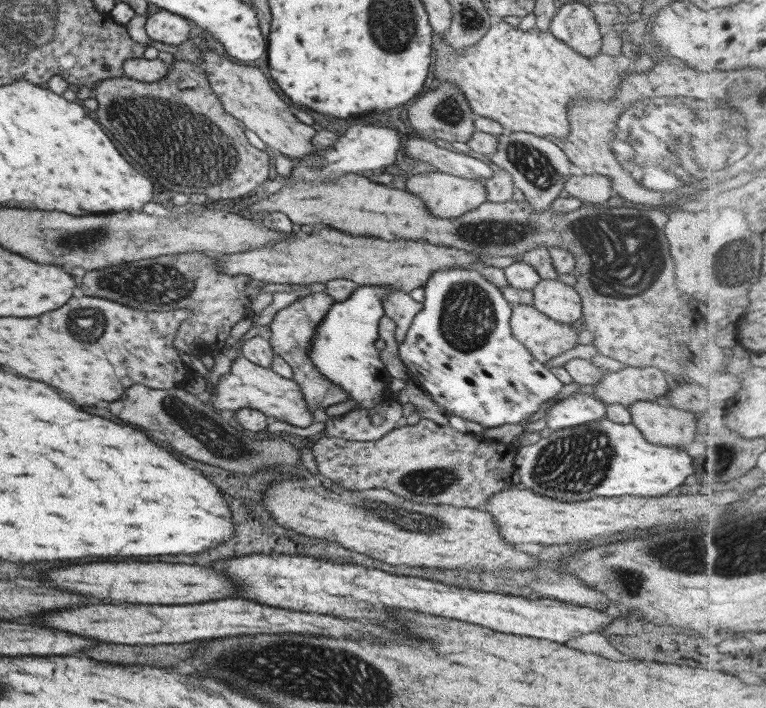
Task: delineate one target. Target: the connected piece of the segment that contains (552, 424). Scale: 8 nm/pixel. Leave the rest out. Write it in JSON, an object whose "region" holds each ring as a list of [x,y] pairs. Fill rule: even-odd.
{"region":[[[576,388],[574,391],[568,391],[567,393],[568,396],[562,398],[561,401],[555,403],[547,411],[546,420],[548,428],[553,428],[557,431],[563,428],[594,422],[606,415],[607,406],[596,395],[578,391]]]}

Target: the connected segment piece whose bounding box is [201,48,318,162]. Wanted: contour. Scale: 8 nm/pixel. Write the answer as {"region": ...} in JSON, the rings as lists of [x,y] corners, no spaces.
{"region":[[[206,48],[201,59],[206,64],[207,79],[224,111],[244,123],[245,128],[255,132],[268,146],[269,151],[285,154],[294,162],[318,152],[311,143],[311,138],[316,133],[314,127],[299,122],[296,116],[290,113],[288,104],[270,87],[268,79],[258,67],[233,62],[210,48]]]}

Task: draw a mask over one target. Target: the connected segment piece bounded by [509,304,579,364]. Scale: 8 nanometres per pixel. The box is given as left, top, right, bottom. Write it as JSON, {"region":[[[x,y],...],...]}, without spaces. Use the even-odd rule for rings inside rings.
{"region":[[[512,305],[509,323],[513,337],[544,364],[578,344],[579,328],[555,321],[532,305]]]}

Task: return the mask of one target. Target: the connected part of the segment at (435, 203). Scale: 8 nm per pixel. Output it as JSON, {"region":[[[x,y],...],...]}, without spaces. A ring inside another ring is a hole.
{"region":[[[440,171],[417,173],[409,175],[406,190],[419,196],[427,204],[429,211],[437,217],[451,219],[462,216],[465,212],[473,211],[487,201],[487,190],[482,181],[452,176]]]}

